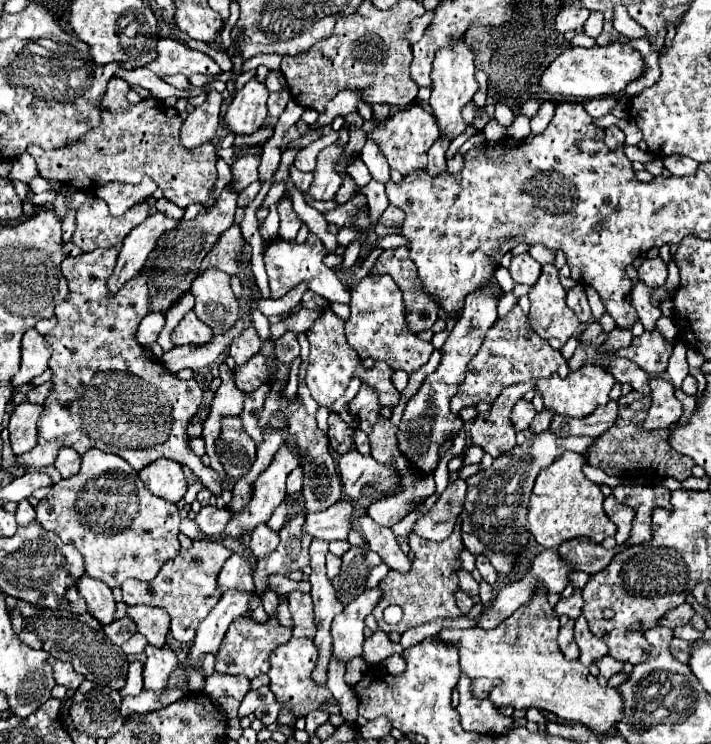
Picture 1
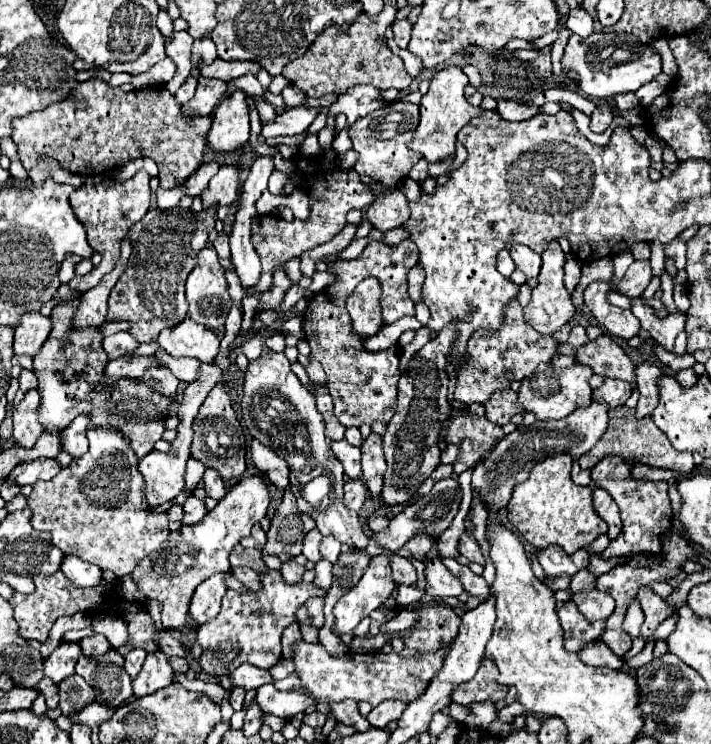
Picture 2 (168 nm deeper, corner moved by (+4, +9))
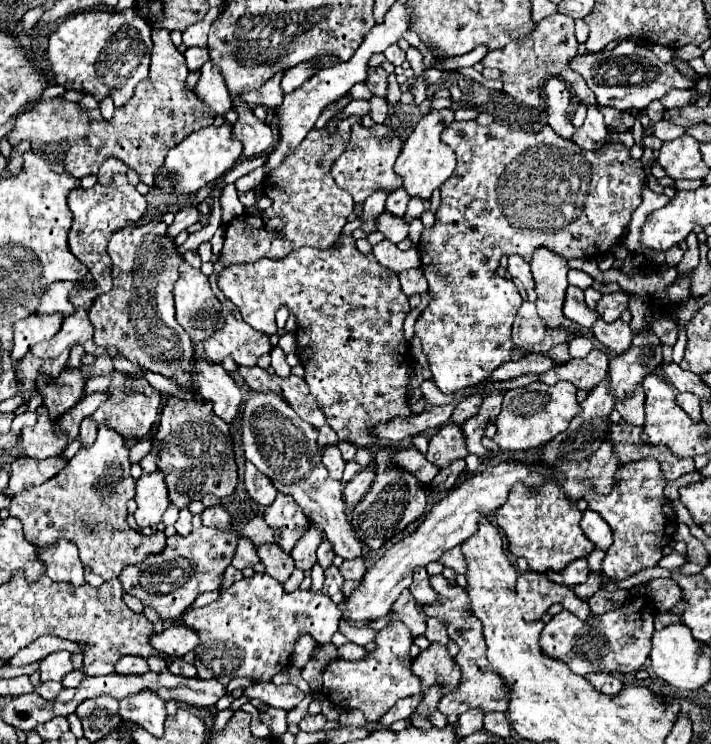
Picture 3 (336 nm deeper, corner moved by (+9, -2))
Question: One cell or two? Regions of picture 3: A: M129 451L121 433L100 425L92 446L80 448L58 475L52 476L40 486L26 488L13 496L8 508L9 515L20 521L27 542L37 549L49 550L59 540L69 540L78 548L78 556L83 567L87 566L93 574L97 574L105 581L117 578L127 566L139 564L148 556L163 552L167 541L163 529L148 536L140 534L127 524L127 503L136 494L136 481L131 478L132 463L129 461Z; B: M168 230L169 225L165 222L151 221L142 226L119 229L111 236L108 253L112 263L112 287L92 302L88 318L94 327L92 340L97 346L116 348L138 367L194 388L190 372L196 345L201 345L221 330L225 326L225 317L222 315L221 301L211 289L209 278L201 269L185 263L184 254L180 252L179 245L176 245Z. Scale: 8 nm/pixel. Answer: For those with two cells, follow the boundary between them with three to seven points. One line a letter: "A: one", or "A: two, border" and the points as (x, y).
A: one
B: two, border (184, 263), (178, 268), (178, 277), (173, 285), (174, 313), (176, 321), (196, 344)

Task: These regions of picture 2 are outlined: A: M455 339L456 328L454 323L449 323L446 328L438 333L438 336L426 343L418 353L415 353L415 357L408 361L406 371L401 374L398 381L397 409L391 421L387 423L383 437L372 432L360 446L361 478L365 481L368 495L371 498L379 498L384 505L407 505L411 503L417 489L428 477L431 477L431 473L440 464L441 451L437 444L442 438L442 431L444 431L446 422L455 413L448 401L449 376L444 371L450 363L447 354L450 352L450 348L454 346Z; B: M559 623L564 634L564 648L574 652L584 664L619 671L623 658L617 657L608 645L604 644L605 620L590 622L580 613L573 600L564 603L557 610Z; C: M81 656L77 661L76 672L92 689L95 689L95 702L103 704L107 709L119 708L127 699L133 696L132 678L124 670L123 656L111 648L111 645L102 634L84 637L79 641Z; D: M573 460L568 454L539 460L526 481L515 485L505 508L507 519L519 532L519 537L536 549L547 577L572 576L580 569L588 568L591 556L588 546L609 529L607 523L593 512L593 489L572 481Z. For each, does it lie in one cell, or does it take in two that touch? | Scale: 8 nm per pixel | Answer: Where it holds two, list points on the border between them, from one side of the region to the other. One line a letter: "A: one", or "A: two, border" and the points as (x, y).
A: two, border (383, 437), (381, 448), (386, 468), (382, 478), (379, 497)
B: two, border (602, 640), (589, 641), (577, 654)
C: two, border (110, 647), (106, 652), (95, 657), (84, 657), (82, 654)
D: two, border (586, 548), (582, 547), (568, 553), (558, 545), (550, 544), (537, 552)

